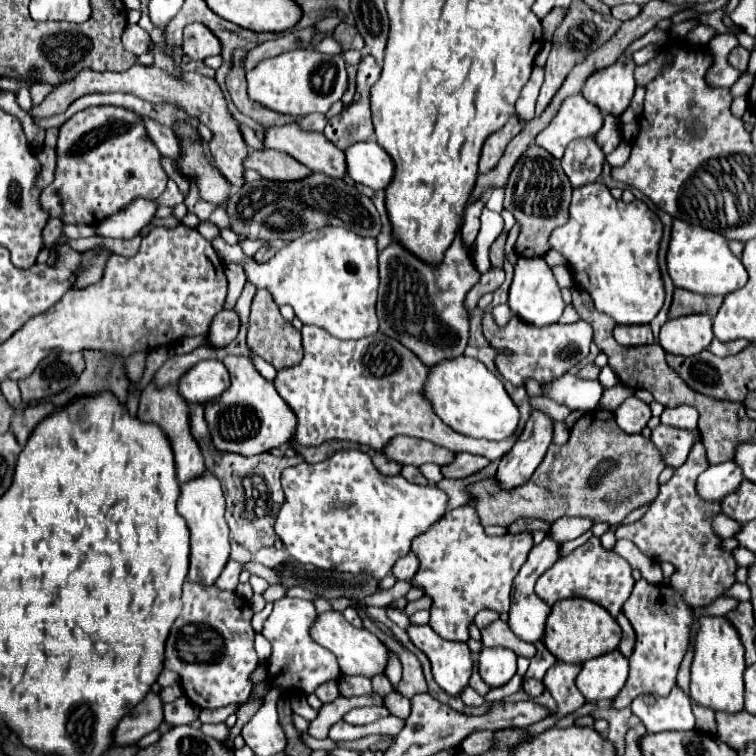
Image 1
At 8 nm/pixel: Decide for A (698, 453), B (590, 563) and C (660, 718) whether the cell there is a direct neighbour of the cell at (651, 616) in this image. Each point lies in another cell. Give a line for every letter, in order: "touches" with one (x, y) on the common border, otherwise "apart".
A: touches (681, 596)
B: touches (627, 597)
C: touches (652, 694)

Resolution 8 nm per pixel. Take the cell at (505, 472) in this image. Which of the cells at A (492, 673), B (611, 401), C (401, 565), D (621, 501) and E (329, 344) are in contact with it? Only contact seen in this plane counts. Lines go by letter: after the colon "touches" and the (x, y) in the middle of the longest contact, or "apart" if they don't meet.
A: apart
B: apart
C: apart
D: touches (528, 480)
E: touches (511, 447)

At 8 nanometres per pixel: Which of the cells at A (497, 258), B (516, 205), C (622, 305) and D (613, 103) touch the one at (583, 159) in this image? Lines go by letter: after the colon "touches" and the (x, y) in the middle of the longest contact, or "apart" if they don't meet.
A: apart
B: touches (565, 174)
C: touches (584, 184)
D: apart

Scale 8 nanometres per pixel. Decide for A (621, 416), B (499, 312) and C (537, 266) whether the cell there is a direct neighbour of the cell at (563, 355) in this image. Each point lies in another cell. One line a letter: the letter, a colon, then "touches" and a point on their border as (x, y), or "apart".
A: apart
B: touches (495, 323)
C: touches (532, 323)

